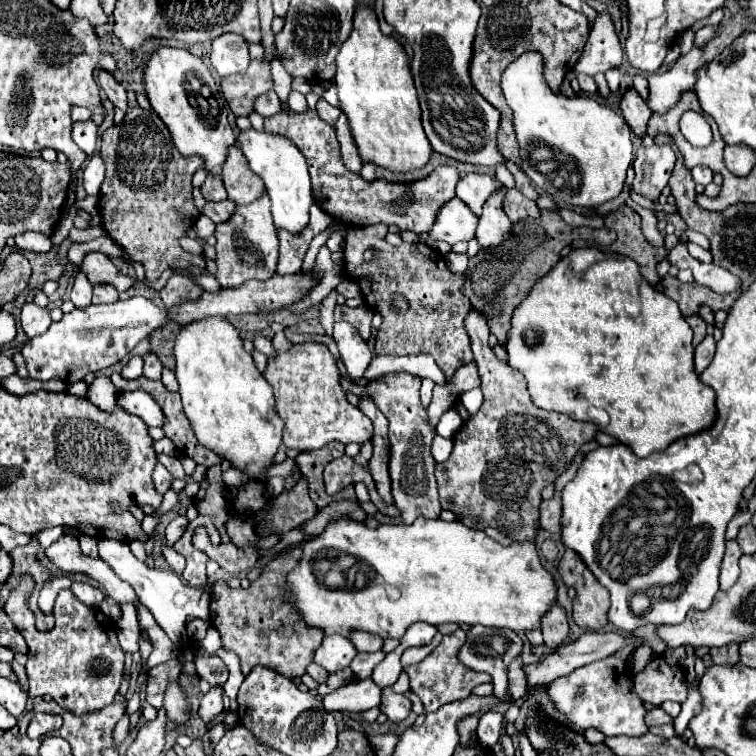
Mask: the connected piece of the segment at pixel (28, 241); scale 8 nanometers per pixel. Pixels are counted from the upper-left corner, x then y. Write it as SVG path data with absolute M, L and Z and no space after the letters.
M20 233L14 239L16 239L16 247L22 251L34 251L34 253L50 251L50 241L42 233Z

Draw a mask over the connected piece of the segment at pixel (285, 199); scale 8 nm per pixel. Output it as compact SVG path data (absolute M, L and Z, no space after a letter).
M244 129L238 133L238 143L242 153L246 155L250 169L264 181L266 193L272 201L272 215L278 229L288 229L298 235L308 225L308 209L314 203L310 175L306 167L306 159L290 139L282 135L272 135L268 131Z

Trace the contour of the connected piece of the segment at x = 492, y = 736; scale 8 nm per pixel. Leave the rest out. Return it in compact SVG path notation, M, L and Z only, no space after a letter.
M488 711L480 715L478 739L484 747L492 747L500 739L500 731L502 731L502 713Z

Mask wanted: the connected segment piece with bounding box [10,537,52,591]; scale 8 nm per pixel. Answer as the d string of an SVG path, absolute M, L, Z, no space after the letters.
M34 537L28 545L16 547L16 549L10 551L10 557L12 557L12 563L14 563L12 573L16 577L20 573L32 573L32 577L36 581L36 591L40 591L40 587L52 579L52 573L38 559L38 549L40 549L40 543Z

